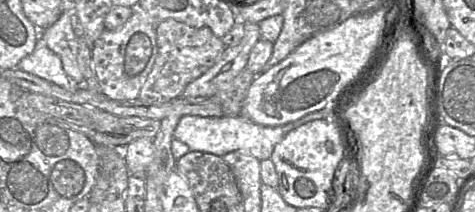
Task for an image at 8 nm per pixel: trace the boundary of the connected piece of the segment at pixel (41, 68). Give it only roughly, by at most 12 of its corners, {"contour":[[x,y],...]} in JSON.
{"contour":[[39,31],[17,67],[66,90],[79,86]]}

